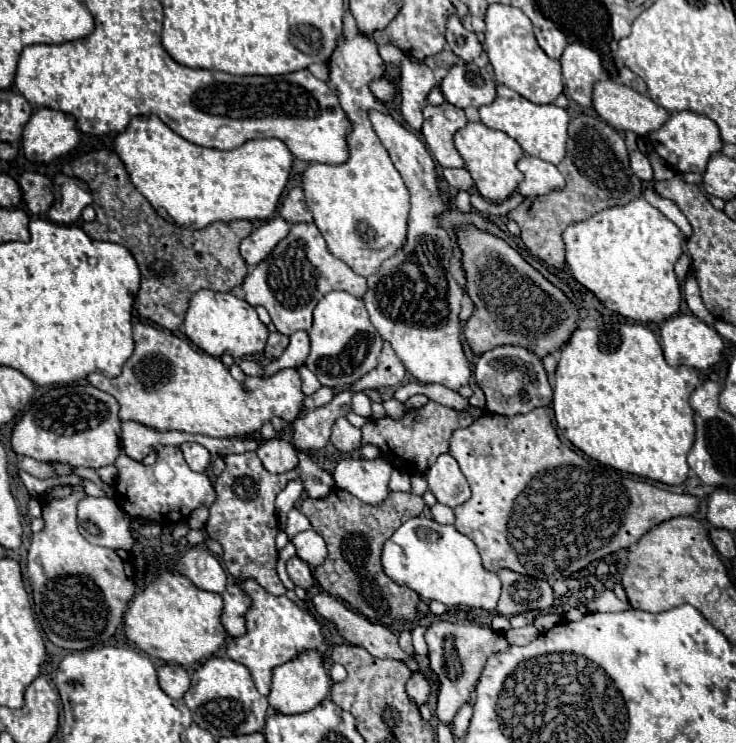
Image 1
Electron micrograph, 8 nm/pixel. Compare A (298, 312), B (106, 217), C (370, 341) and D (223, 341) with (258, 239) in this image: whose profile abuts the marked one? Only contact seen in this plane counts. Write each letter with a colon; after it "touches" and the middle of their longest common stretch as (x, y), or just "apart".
A: touches (272, 248)
B: touches (240, 252)
C: apart
D: apart

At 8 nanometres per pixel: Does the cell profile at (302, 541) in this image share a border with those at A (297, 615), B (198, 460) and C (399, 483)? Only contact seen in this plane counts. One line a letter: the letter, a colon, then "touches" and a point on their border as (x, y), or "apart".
A: apart
B: apart
C: apart

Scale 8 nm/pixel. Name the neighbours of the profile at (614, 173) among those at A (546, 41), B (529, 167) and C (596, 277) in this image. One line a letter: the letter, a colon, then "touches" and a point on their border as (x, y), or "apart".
A: apart
B: touches (554, 190)
C: touches (587, 219)

